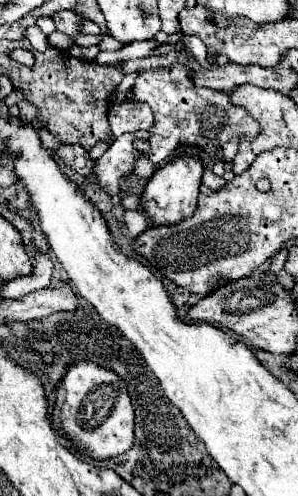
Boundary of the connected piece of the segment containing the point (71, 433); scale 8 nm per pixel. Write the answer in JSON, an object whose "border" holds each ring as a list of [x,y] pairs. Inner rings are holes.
{"border":[[[75,363],[65,373],[61,387],[65,389],[65,401],[63,401],[61,413],[59,413],[61,431],[65,433],[67,439],[73,441],[77,451],[87,453],[95,461],[103,461],[103,459],[117,457],[117,455],[131,449],[135,413],[133,413],[133,407],[131,407],[131,397],[127,395],[127,387],[125,387],[125,383],[119,375],[115,375],[111,371],[103,371],[101,367],[95,367],[95,363]]]}

